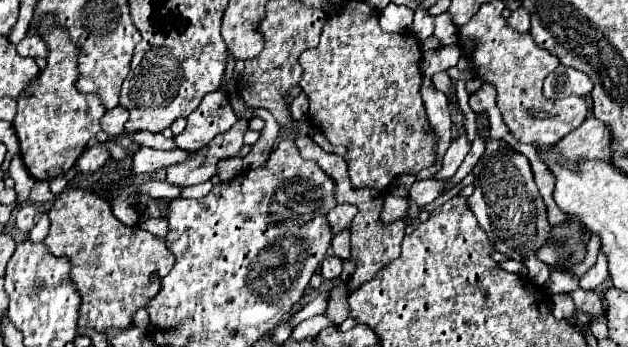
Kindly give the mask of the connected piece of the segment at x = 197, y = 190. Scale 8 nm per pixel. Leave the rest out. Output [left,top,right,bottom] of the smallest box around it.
[182,182,214,196]

